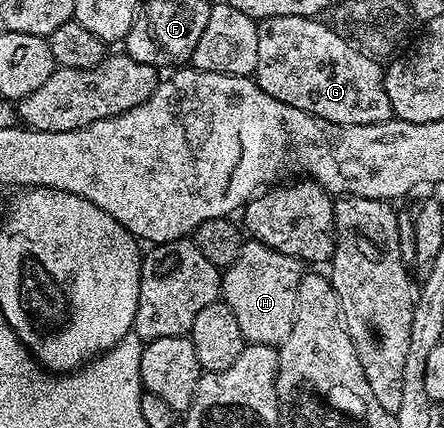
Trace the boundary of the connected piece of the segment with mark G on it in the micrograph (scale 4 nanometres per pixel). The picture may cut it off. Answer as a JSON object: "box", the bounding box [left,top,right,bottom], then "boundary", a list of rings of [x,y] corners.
{"box":[256,16,393,124],"boundary":[[[275,16],[259,21],[256,25],[256,85],[266,90],[270,98],[278,98],[278,102],[286,106],[294,106],[311,116],[321,116],[335,124],[381,124],[384,120],[393,119],[389,95],[384,85],[385,69],[376,65],[379,63],[357,47],[351,39],[348,41],[346,37],[339,36],[330,25],[323,24],[322,21],[323,19],[311,16]]]}

